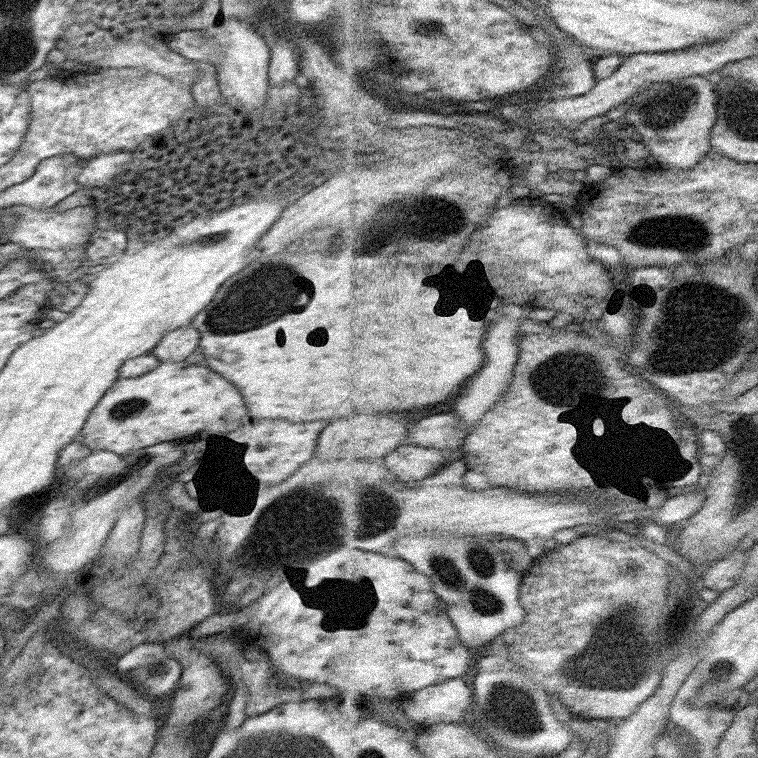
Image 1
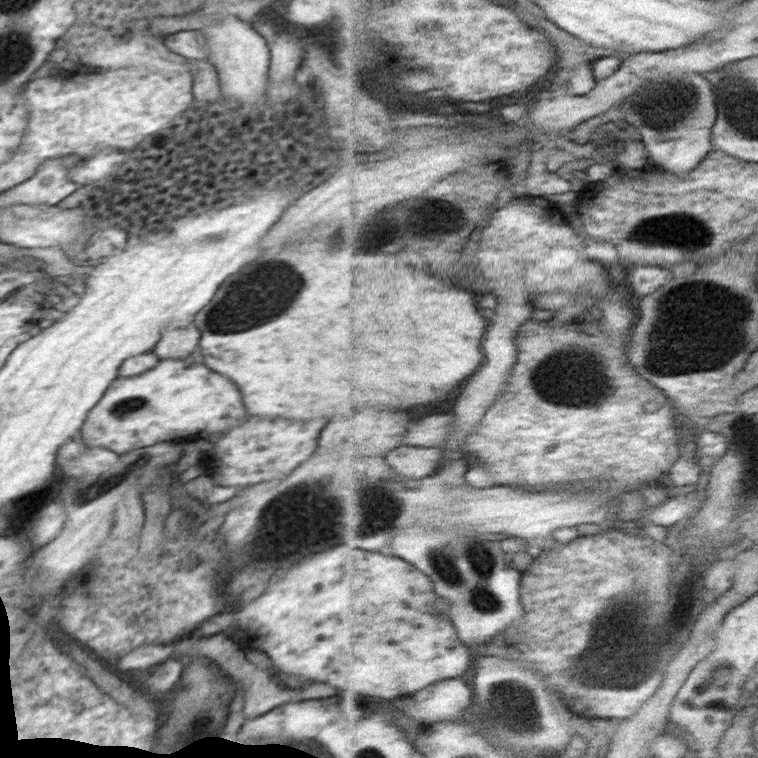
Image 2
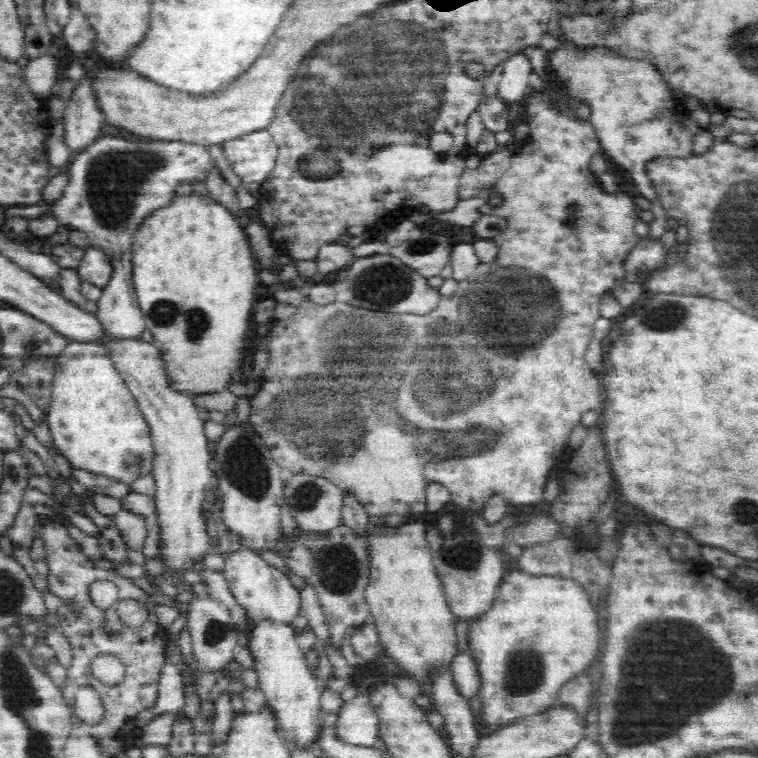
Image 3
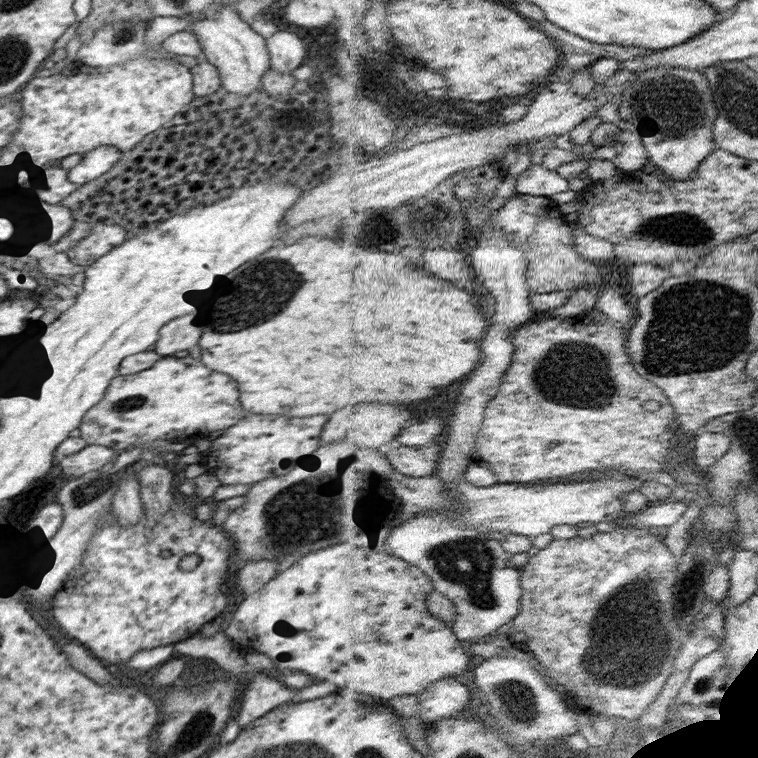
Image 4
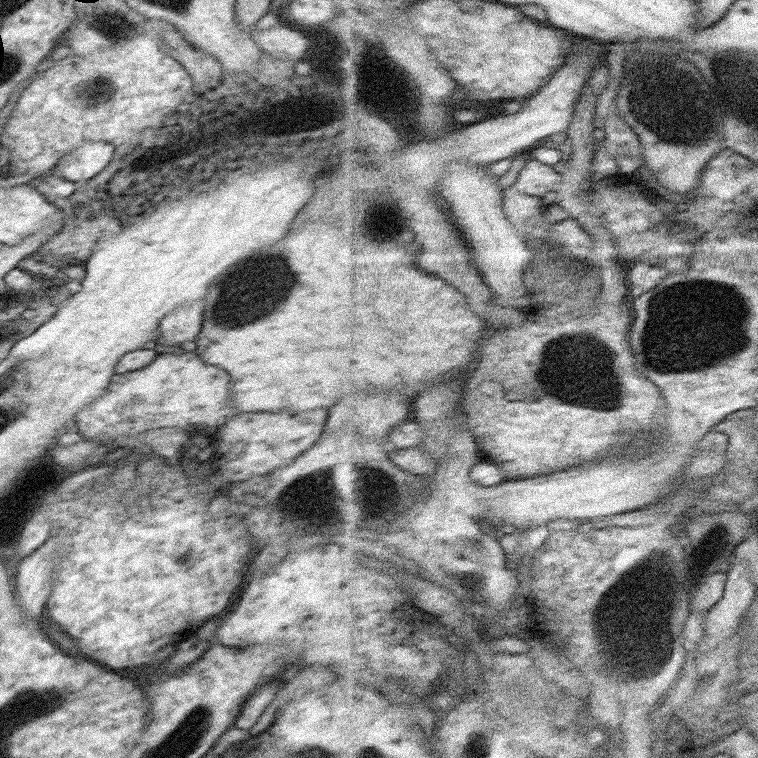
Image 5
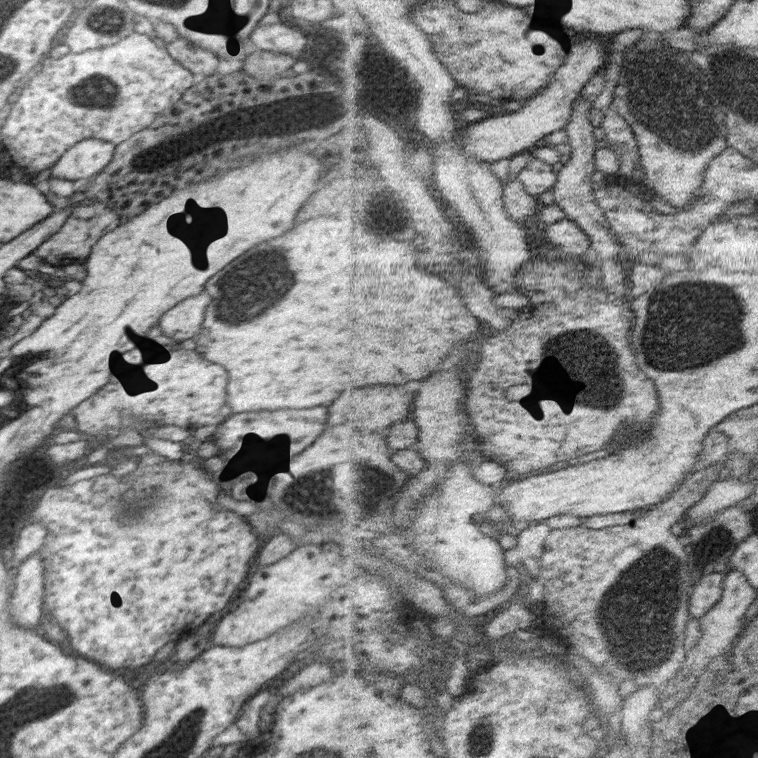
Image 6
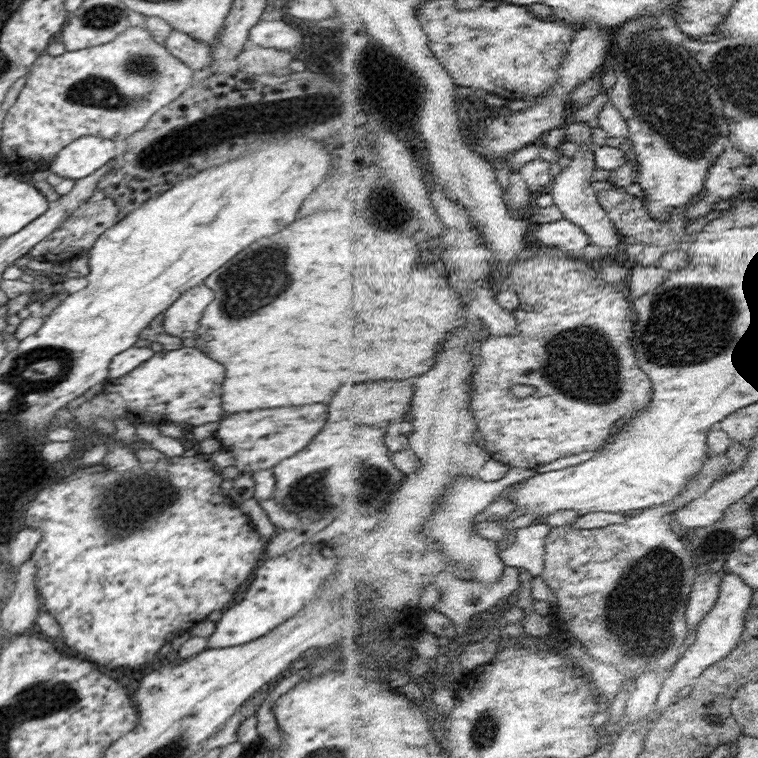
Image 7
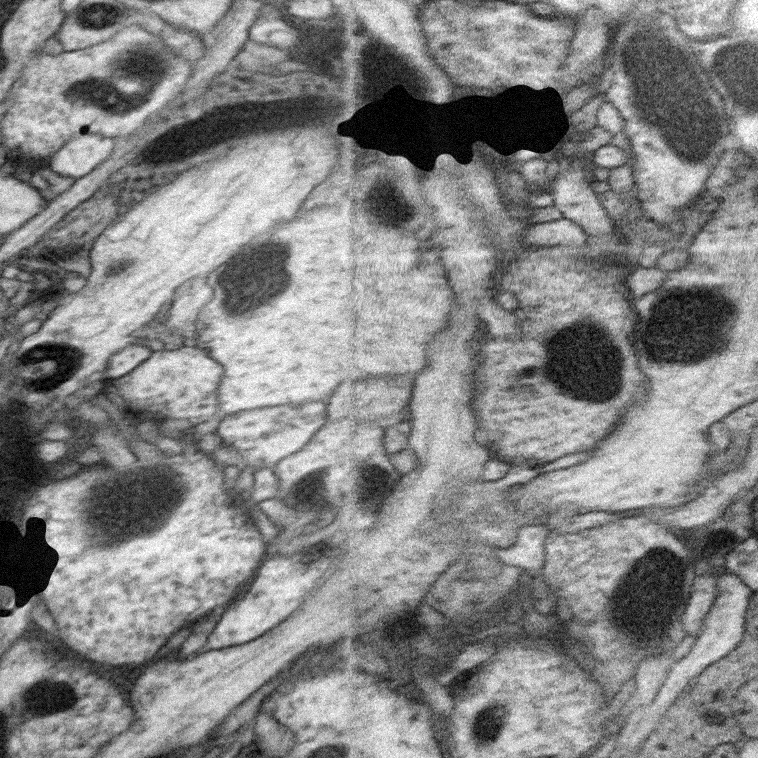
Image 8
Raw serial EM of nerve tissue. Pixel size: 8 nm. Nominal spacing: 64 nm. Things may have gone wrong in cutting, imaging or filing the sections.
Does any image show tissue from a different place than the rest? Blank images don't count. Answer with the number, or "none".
3

